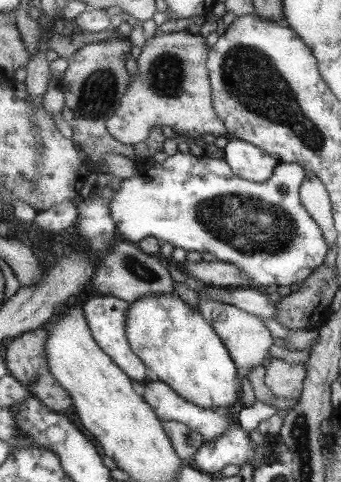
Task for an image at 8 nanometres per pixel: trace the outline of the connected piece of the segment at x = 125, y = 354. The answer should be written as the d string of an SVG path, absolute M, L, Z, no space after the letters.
M99 296L85 302L82 305L82 313L85 314L86 325L89 326L90 333L94 332L94 339L110 356L114 356L114 364L120 368L126 376L136 382L142 382L146 368L140 358L132 351L129 342L125 339L126 311L128 311L129 302L114 298L114 296Z

